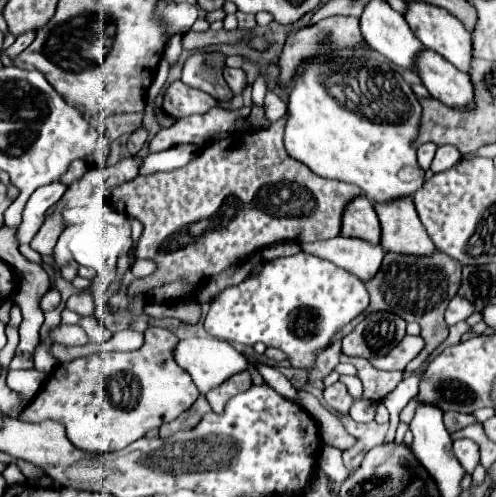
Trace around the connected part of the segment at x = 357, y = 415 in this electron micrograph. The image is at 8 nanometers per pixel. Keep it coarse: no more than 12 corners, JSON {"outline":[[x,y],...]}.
{"outline":[[362,402],[350,408],[356,422],[374,420],[376,404]]}

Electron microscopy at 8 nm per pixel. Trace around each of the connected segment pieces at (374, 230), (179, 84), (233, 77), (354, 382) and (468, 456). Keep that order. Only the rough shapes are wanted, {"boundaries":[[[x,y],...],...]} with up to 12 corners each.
{"boundaries":[[[360,196],[348,204],[342,236],[380,244],[374,204]],[[174,80],[164,94],[172,118],[204,114],[218,100]],[[224,68],[224,78],[234,96],[248,86],[246,72]],[[340,376],[352,396],[360,398],[362,382],[358,376]],[[468,438],[454,440],[458,462],[474,472],[480,462],[480,448]]]}

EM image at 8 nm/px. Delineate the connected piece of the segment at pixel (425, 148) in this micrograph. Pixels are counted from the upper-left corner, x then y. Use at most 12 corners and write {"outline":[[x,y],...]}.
{"outline":[[422,144],[418,148],[418,164],[424,170],[436,154],[436,144]]}

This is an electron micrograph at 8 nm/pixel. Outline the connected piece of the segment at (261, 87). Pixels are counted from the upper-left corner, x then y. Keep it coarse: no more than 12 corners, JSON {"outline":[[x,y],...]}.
{"outline":[[264,76],[254,80],[252,84],[252,100],[256,106],[263,106],[266,94]]}

